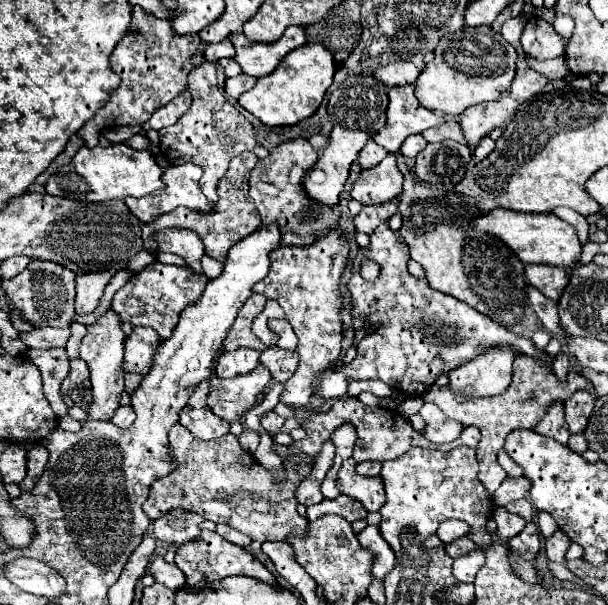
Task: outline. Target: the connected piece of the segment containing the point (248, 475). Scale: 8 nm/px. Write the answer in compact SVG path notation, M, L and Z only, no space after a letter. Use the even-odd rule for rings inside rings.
M175 424L169 430L169 452L177 468L153 482L149 498L143 504L143 510L151 520L163 516L171 508L187 508L205 520L227 524L259 542L285 540L287 534L303 534L307 528L307 520L295 510L295 490L303 480L297 456L283 458L285 476L279 480L273 472L263 468L253 454L245 452L235 436L225 434L219 440L203 442L181 424Z

